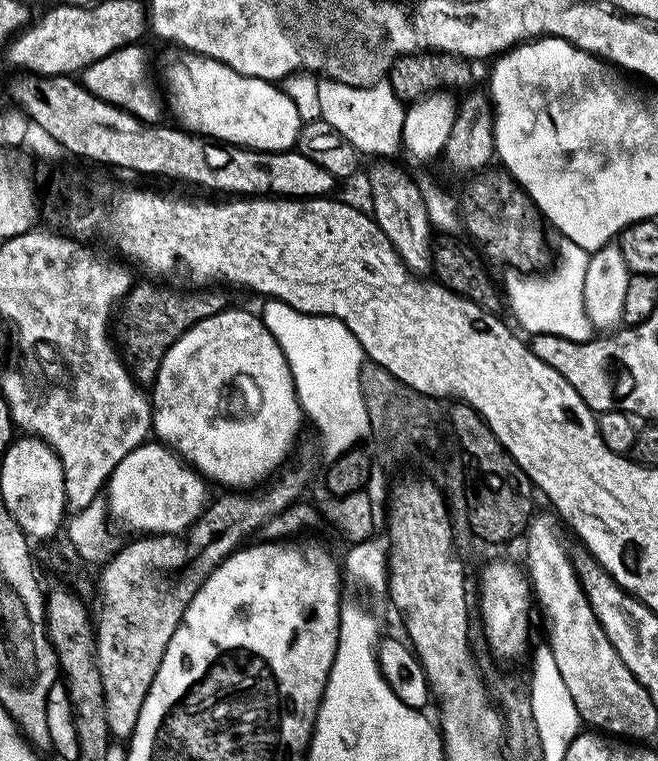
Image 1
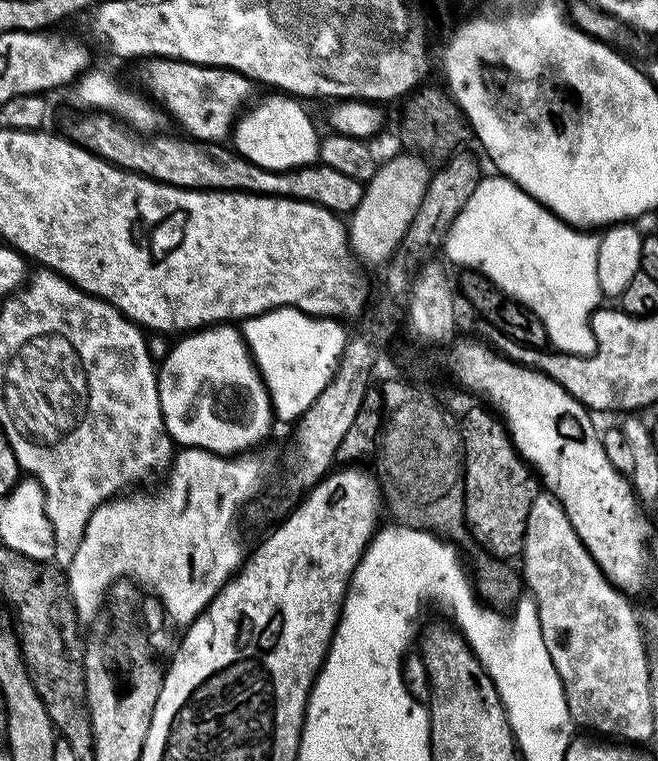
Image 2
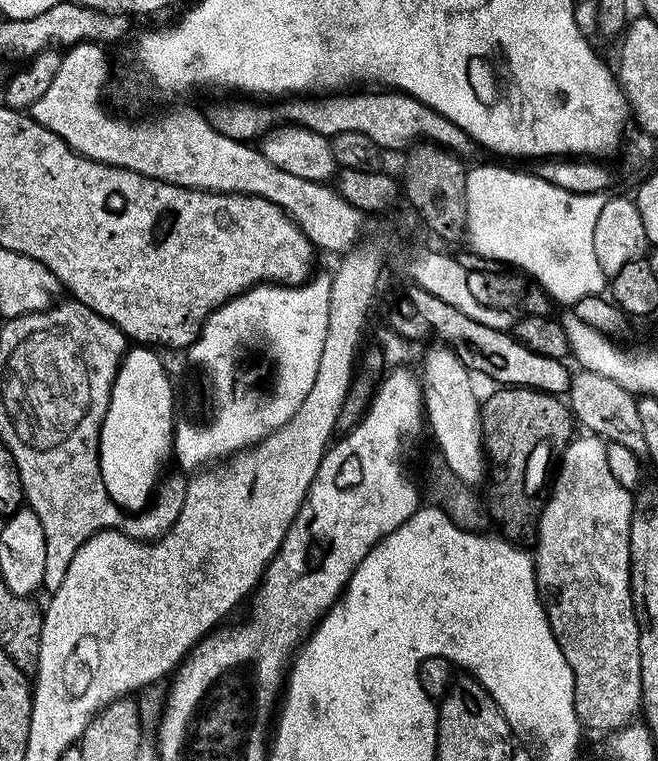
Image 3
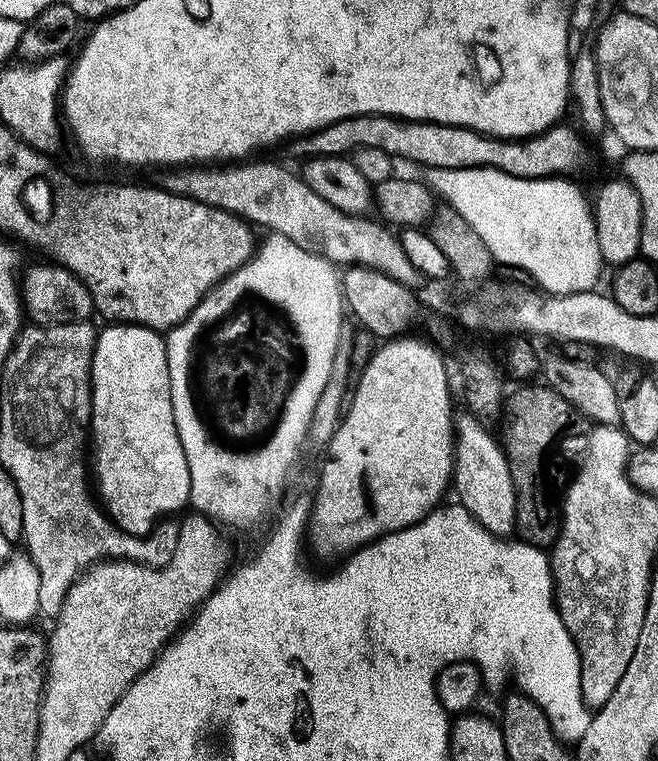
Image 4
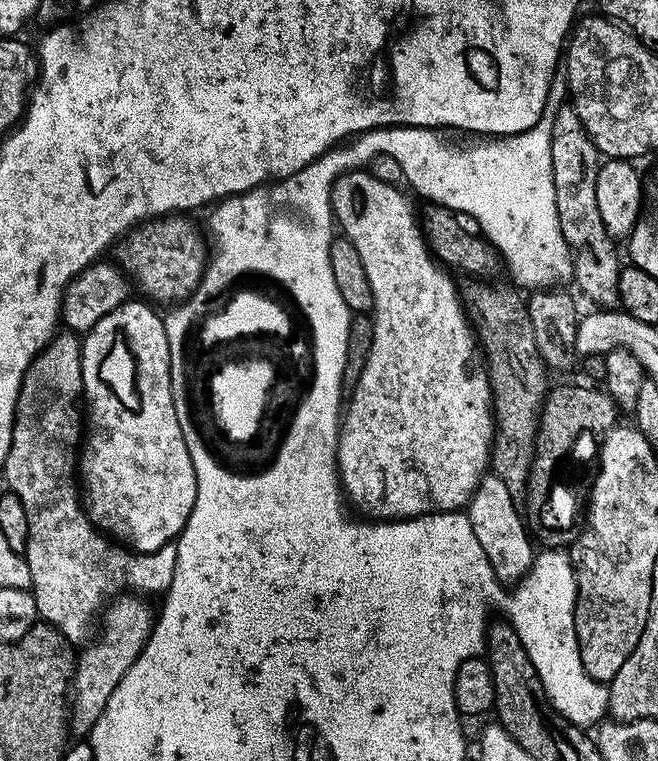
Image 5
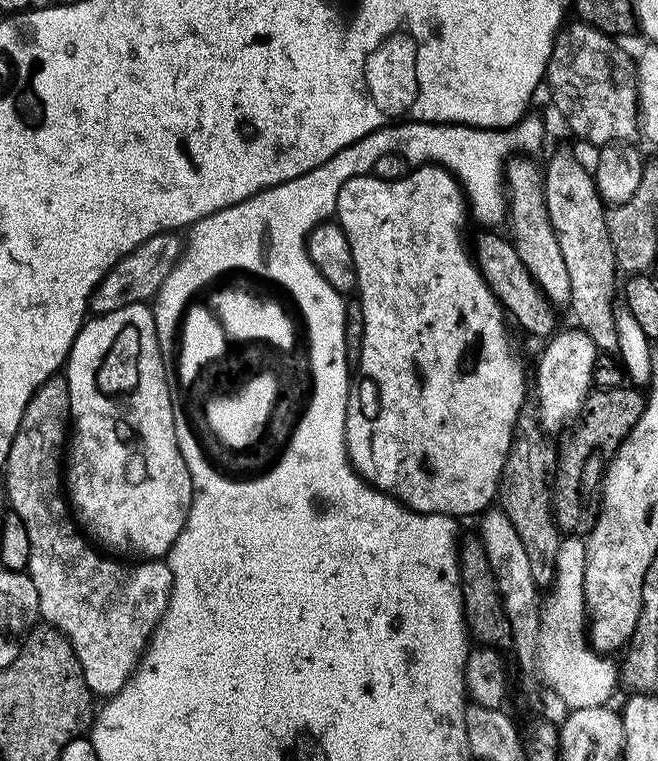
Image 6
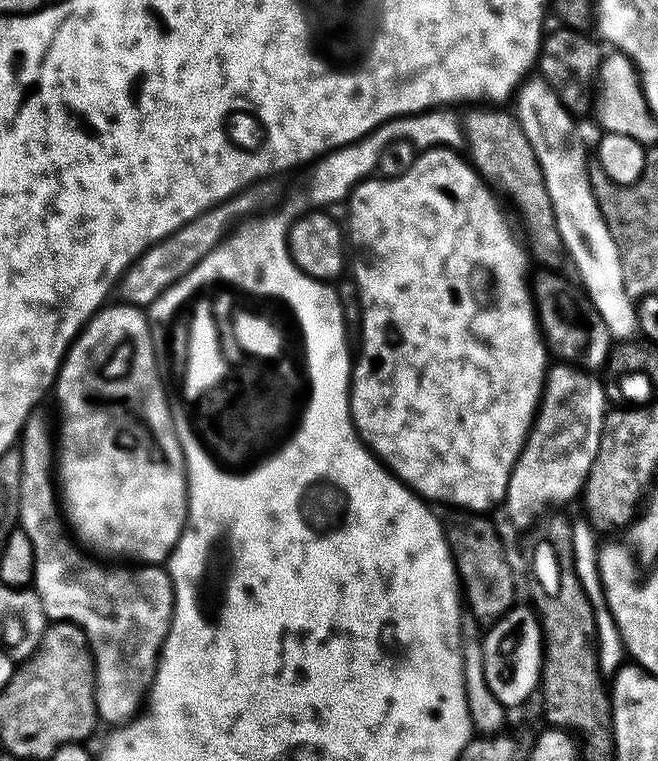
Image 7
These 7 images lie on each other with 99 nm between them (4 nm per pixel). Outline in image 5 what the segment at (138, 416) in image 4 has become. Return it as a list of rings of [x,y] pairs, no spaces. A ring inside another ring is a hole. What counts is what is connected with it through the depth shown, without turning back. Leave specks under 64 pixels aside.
[[[129,299],[127,304],[118,306],[118,310],[106,314],[102,322],[95,324],[86,333],[80,345],[82,386],[84,387],[82,400],[86,405],[86,435],[83,437],[82,447],[78,452],[78,480],[82,485],[84,510],[88,513],[89,520],[105,536],[127,546],[133,552],[157,552],[162,546],[173,543],[186,526],[196,501],[196,475],[194,474],[194,462],[190,462],[190,450],[186,450],[186,438],[182,438],[182,426],[178,426],[178,414],[174,410],[174,394],[170,378],[170,346],[166,342],[164,321],[161,313],[156,313],[157,309],[151,303],[140,300]]]

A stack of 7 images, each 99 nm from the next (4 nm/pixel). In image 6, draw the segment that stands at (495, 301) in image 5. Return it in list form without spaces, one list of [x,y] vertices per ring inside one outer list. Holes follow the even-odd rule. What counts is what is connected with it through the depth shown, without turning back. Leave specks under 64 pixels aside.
[[[521,415],[514,432],[512,449],[508,451],[500,475],[498,500],[505,516],[514,524],[518,538],[522,538],[522,546],[530,558],[530,566],[537,570],[552,570],[556,566],[562,539],[562,533],[556,525],[552,511],[554,469],[558,463],[558,452],[555,447],[548,446],[543,435],[545,433],[535,415]]]

